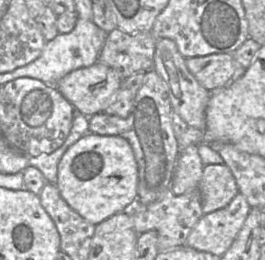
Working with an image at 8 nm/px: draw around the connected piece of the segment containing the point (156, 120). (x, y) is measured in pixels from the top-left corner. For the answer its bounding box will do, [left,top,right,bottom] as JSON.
[89,68,180,206]

